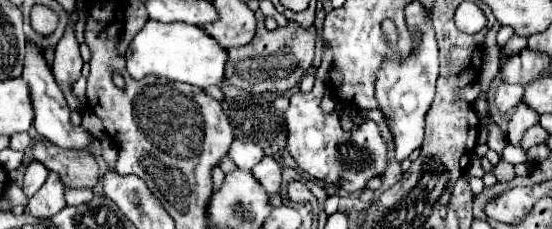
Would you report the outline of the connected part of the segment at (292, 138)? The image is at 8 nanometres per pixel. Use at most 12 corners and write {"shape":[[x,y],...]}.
{"shape":[[324,52],[310,93],[284,117],[288,151],[326,185],[360,191],[388,167],[378,125],[342,129],[320,101],[332,64]]}

